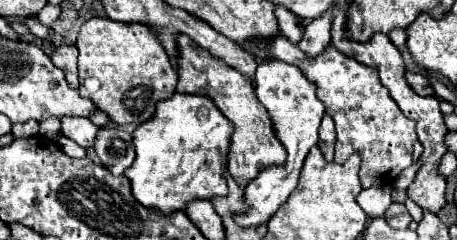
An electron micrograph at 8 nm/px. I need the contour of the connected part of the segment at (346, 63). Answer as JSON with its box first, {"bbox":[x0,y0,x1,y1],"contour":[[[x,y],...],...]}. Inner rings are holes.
{"bbox":[242,35,418,189],"contour":[[[284,35],[270,39],[254,37],[242,43],[242,49],[250,51],[256,57],[276,57],[304,69],[304,75],[310,81],[316,81],[316,95],[326,105],[326,113],[334,119],[338,141],[336,141],[336,163],[344,163],[352,153],[362,157],[360,181],[368,189],[372,185],[392,185],[402,169],[412,165],[412,145],[418,139],[414,131],[414,121],[404,117],[396,101],[390,97],[388,89],[378,77],[378,69],[362,65],[360,61],[346,57],[334,45],[328,45],[320,55],[308,57],[298,43],[290,41]]]}

